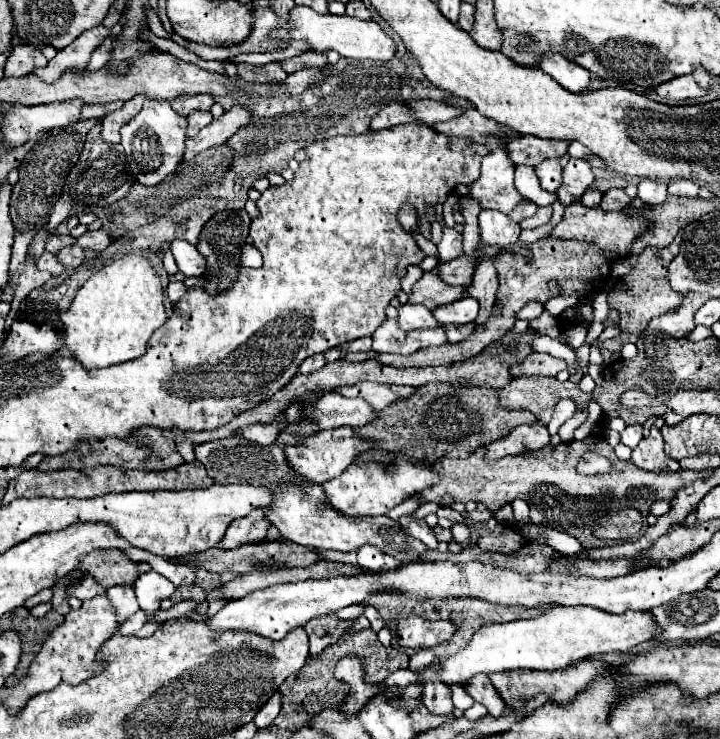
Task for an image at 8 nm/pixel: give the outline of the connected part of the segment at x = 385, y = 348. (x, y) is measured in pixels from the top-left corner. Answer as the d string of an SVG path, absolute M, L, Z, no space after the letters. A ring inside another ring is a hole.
M386 319L372 335L372 351L376 353L396 353L410 355L424 347L444 345L446 333L442 327L420 329L420 331L402 331L396 319Z

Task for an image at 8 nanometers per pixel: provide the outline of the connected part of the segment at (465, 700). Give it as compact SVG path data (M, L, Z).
M452 684L451 693L452 702L455 708L465 711L475 703L474 699L472 699L460 685Z

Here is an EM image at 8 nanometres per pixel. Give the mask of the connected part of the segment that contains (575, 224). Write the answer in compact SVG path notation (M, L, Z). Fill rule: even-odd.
M574 201L570 207L566 207L566 213L562 217L562 223L550 233L554 239L576 239L594 243L600 251L610 255L610 259L624 259L630 255L632 243L644 235L650 229L650 223L642 215L626 215L620 211L606 213L600 207L584 207L582 201Z

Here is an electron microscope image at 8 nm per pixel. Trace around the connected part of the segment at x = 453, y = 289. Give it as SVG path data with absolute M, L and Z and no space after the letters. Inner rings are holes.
M432 269L422 275L422 279L414 285L410 293L410 303L426 305L428 309L436 309L438 305L446 305L458 301L466 295L468 285L448 285L440 279L438 269Z

